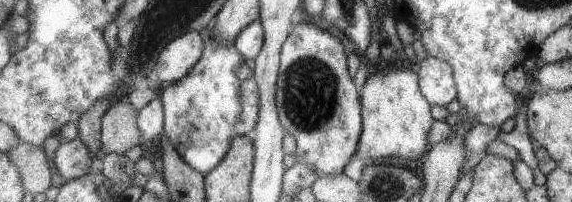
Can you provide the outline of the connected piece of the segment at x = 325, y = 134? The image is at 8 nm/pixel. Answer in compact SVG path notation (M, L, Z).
M301 17L296 20L293 33L285 42L281 56L281 77L277 90L278 111L281 114L287 134L293 135L297 141L295 151L297 161L315 167L318 177L323 175L343 175L345 167L353 161L364 125L364 109L362 93L354 78L349 75L347 53L343 42L321 27Z

